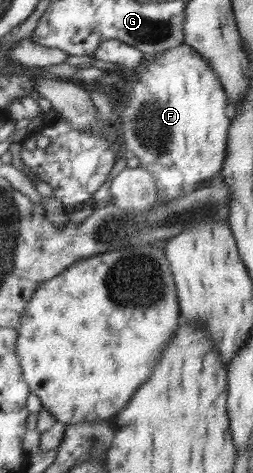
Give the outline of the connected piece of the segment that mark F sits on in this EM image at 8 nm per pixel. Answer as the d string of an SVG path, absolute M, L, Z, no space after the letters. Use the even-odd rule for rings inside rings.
M186 43L173 49L166 49L154 59L146 60L132 79L132 85L122 104L122 140L131 156L140 160L140 167L146 168L154 177L157 186L158 203L167 203L177 196L186 195L206 186L214 176L221 174L228 127L231 119L226 115L228 97L222 81L208 65L208 59Z

